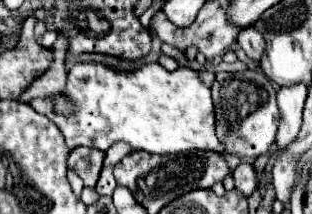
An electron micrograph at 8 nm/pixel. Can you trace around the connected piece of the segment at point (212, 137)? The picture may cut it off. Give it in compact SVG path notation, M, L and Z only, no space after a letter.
M76 63L68 73L64 93L70 99L76 99L76 115L58 115L50 99L34 99L30 105L34 111L38 111L40 115L46 115L50 121L56 123L56 127L62 131L66 145L70 149L84 145L84 147L96 147L100 151L106 151L116 141L126 141L134 149L158 153L158 155L182 153L192 149L224 153L226 149L222 147L222 143L214 133L216 119L214 119L210 87L206 87L198 71L190 67L178 67L176 71L166 71L160 63L150 63L132 73L118 73L100 63Z

